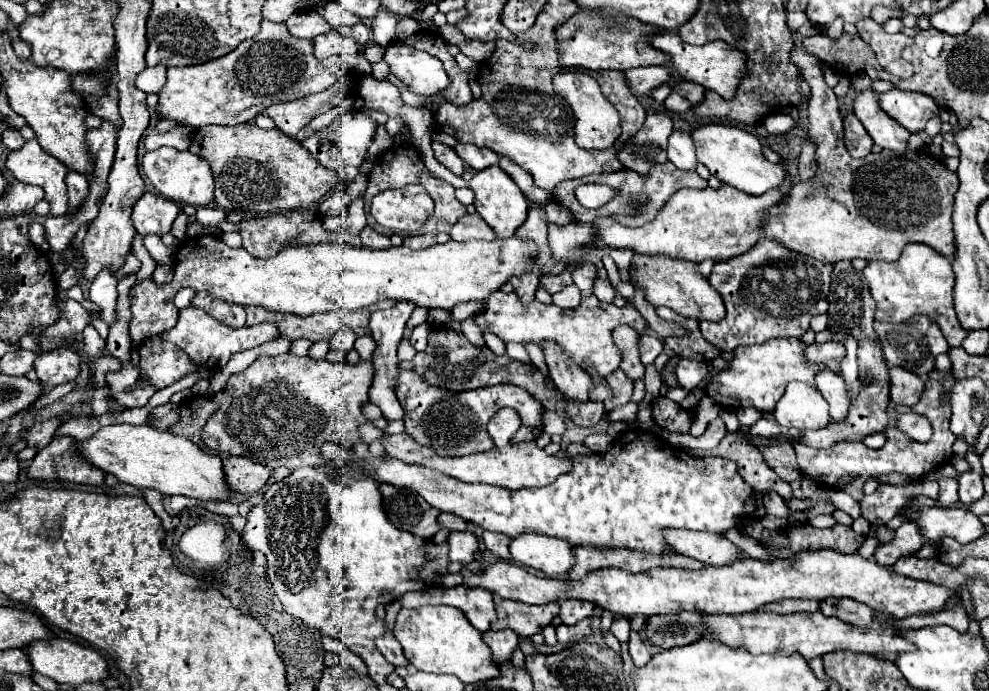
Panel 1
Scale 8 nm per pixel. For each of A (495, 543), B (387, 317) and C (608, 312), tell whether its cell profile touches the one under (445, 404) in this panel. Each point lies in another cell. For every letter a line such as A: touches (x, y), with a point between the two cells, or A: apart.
A: apart
B: touches (396, 395)
C: apart

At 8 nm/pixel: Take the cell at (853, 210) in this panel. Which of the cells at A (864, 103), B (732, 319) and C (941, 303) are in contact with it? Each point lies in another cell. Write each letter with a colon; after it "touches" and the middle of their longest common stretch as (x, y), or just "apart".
A: touches (894, 150)
B: touches (795, 251)
C: touches (911, 243)

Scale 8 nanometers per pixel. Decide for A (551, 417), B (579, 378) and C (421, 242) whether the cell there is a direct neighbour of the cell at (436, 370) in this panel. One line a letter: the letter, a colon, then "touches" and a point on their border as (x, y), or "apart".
A: touches (552, 410)
B: touches (564, 394)
C: apart

